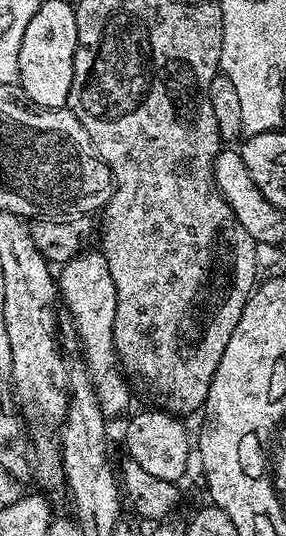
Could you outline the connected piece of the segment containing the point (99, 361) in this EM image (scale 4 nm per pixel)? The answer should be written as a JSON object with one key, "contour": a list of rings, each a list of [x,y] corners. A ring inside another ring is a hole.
{"contour":[[[99,250],[81,251],[80,255],[63,265],[58,272],[58,294],[68,306],[68,312],[72,315],[72,320],[76,323],[76,332],[80,335],[80,348],[84,351],[82,357],[86,365],[89,376],[92,377],[92,389],[96,391],[96,398],[100,403],[100,409],[105,418],[120,416],[128,408],[132,396],[128,393],[128,384],[123,380],[121,369],[118,367],[118,357],[116,347],[112,339],[114,338],[114,310],[116,309],[116,291],[114,290],[114,278],[110,278],[110,266],[106,266],[104,253]]]}

